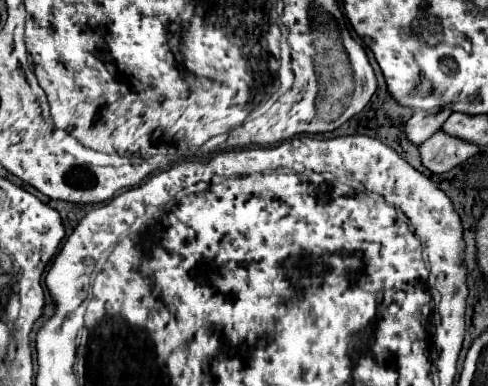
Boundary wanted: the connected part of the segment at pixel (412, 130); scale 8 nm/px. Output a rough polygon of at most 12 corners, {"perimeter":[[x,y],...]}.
{"perimeter":[[417,111],[405,123],[413,145],[425,143],[451,113]]}

